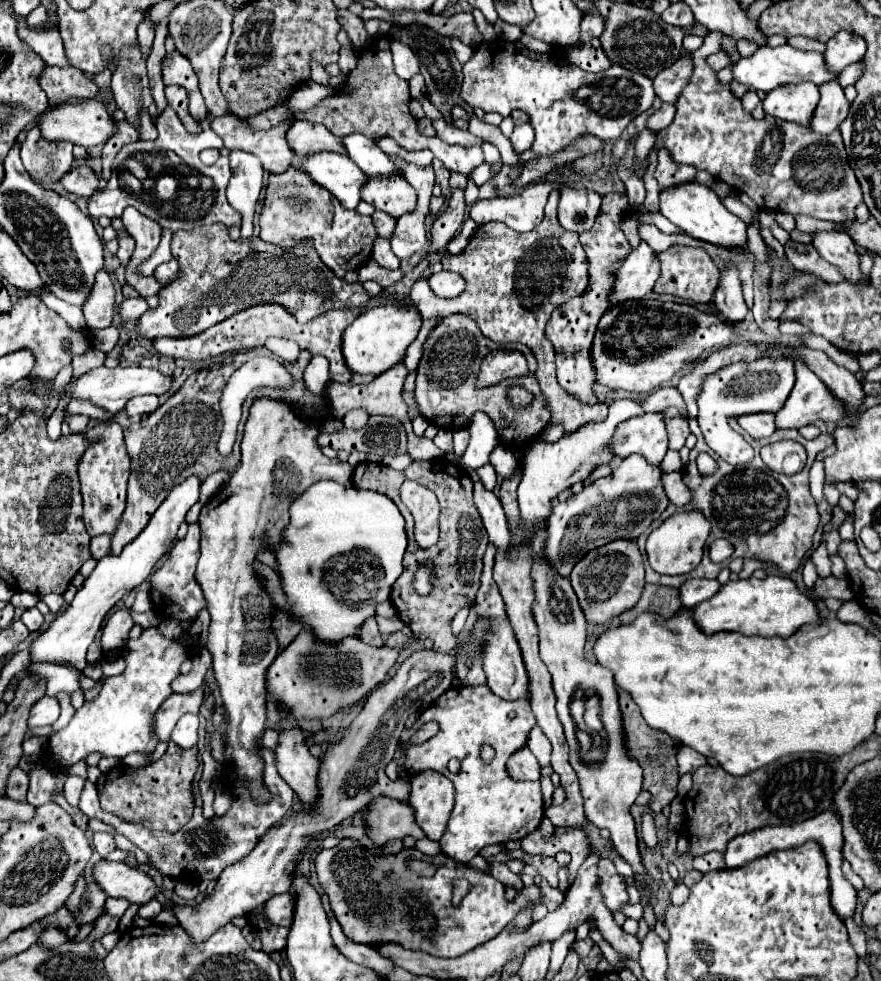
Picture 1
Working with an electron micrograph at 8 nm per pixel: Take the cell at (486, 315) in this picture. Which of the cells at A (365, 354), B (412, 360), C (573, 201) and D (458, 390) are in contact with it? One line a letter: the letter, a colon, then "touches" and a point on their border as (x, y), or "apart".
A: touches (416, 309)
B: touches (433, 317)
C: touches (557, 217)
D: touches (537, 379)

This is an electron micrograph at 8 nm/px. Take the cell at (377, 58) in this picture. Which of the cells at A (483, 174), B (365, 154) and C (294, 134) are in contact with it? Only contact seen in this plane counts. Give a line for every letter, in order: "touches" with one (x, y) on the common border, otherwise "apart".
A: touches (475, 167)
B: touches (362, 135)
C: touches (319, 123)

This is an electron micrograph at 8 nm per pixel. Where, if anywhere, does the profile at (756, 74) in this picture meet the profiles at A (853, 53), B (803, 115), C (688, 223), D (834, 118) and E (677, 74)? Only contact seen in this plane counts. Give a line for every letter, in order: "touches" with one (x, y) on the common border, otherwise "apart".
A: touches (827, 67)
B: touches (794, 84)
C: apart
D: touches (828, 82)
E: apart

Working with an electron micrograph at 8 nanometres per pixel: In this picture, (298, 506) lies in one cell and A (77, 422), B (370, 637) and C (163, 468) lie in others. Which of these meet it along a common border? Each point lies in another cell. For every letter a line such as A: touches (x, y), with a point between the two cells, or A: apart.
A: apart
B: touches (364, 623)
C: apart

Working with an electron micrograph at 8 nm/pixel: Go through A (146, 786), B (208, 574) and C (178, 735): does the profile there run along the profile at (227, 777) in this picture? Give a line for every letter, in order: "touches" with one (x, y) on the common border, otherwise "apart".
A: touches (138, 823)
B: touches (246, 779)
C: apart

